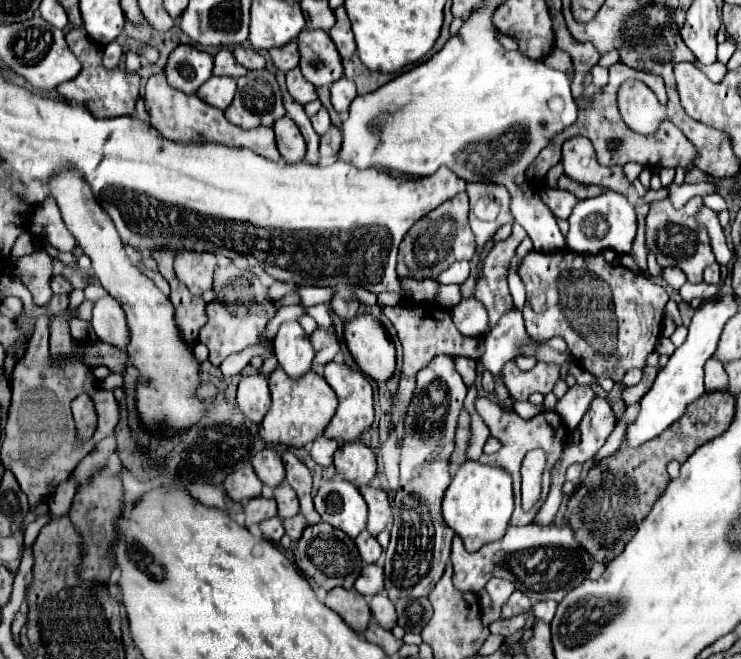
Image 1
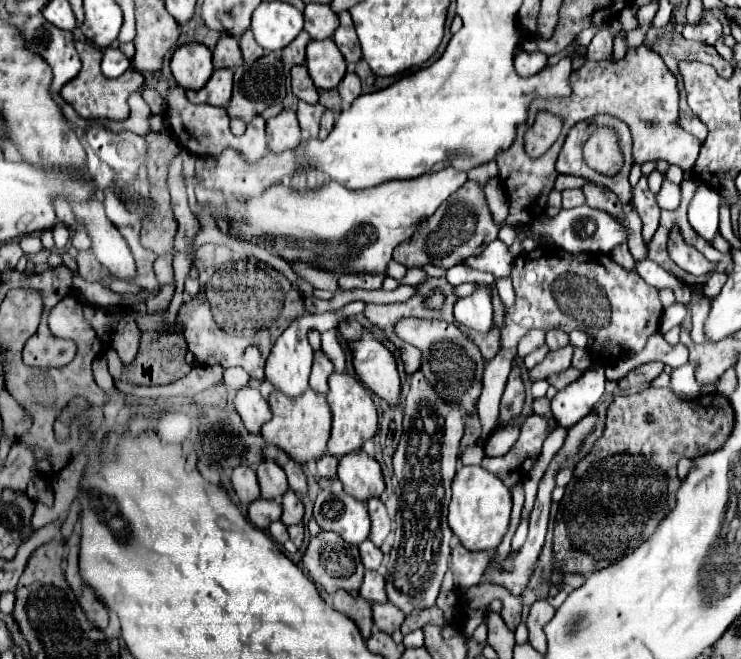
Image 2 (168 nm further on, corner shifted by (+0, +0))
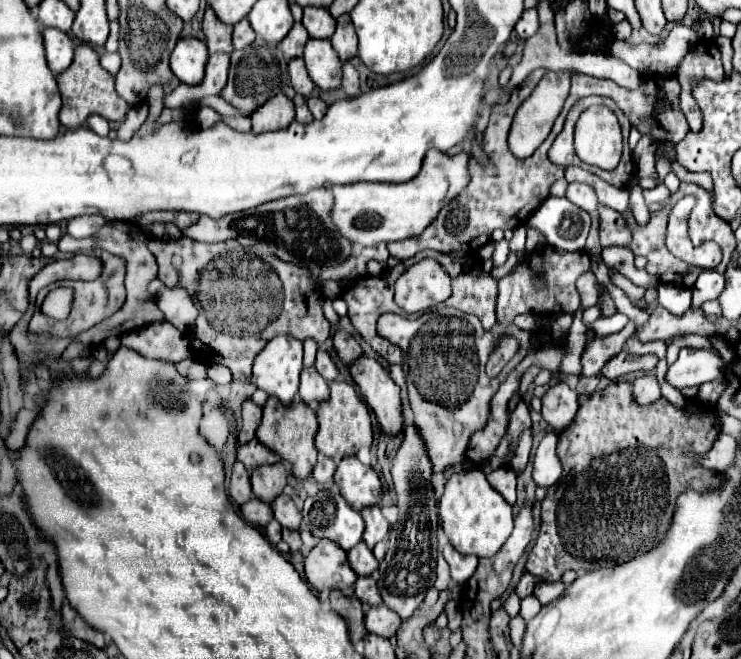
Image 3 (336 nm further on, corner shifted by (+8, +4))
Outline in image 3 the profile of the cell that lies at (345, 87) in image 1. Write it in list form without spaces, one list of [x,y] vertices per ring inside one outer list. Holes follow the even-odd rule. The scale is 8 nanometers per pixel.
[[[344,63],[344,77],[342,77],[342,91],[348,97],[354,97],[360,93],[360,81],[358,81],[358,71],[352,63]]]

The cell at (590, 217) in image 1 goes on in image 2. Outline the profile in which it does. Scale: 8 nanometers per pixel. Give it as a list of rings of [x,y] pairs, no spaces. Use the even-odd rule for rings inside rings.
[[[580,205],[578,209],[562,209],[556,217],[548,217],[546,221],[534,221],[532,223],[532,237],[538,233],[548,233],[554,237],[554,243],[558,243],[562,249],[566,249],[572,255],[578,253],[610,253],[614,247],[628,241],[628,225],[618,221],[612,215],[606,215],[600,209]]]

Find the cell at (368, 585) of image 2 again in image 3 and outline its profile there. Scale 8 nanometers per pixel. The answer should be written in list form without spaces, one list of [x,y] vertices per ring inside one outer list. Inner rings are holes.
[[[358,577],[358,581],[356,581],[356,593],[354,595],[362,603],[368,603],[368,605],[380,605],[382,603],[382,597],[378,593],[376,581],[372,577]]]

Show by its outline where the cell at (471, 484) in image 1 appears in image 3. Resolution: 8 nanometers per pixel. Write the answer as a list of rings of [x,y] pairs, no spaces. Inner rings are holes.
[[[458,471],[450,475],[440,499],[440,515],[444,519],[444,533],[448,541],[464,555],[492,557],[512,533],[512,507],[488,483],[482,471]]]

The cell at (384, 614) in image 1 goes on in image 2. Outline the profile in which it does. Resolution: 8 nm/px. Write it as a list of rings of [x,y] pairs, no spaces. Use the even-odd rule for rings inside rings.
[[[374,603],[372,611],[374,611],[374,625],[386,633],[400,629],[404,621],[404,613],[392,603]]]

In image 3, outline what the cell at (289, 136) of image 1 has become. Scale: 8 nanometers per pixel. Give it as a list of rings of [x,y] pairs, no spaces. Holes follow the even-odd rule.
[[[278,93],[272,99],[268,99],[268,103],[258,107],[250,115],[250,119],[254,133],[286,129],[294,121],[294,103],[284,93]]]

